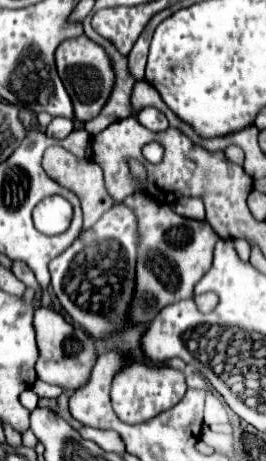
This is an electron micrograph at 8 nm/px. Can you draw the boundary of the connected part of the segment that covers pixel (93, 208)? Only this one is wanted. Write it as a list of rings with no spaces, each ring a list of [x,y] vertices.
[[[51,146],[45,150],[45,156],[43,156],[43,168],[45,172],[59,184],[71,188],[79,200],[81,200],[81,208],[83,208],[83,230],[89,230],[99,218],[103,212],[107,212],[115,202],[111,200],[109,192],[105,192],[105,180],[103,180],[103,170],[99,168],[97,162],[93,160],[83,160],[83,162],[77,162],[73,154],[69,154],[65,148],[61,146]]]

